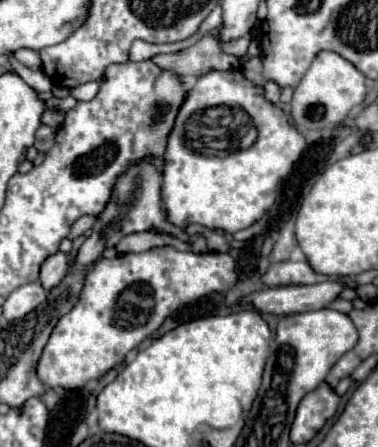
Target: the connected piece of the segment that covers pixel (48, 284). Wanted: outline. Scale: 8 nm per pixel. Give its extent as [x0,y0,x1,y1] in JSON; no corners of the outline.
[40,252,68,290]

